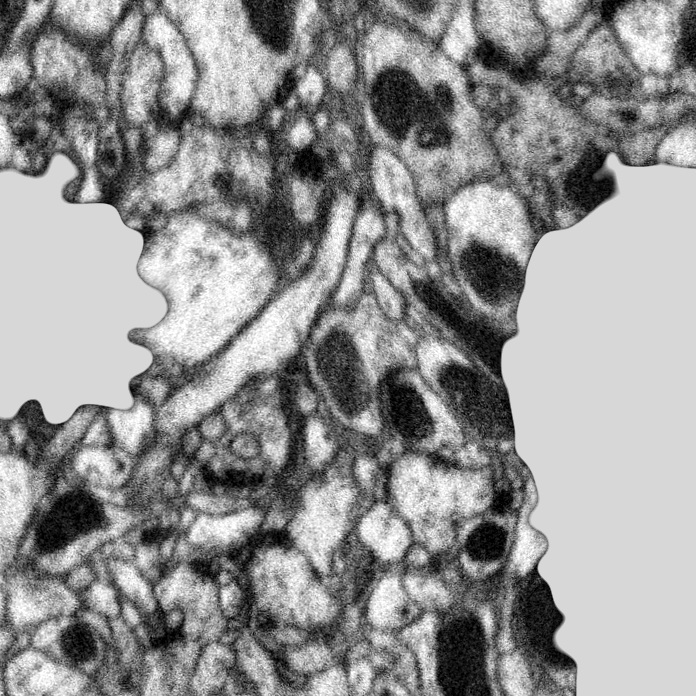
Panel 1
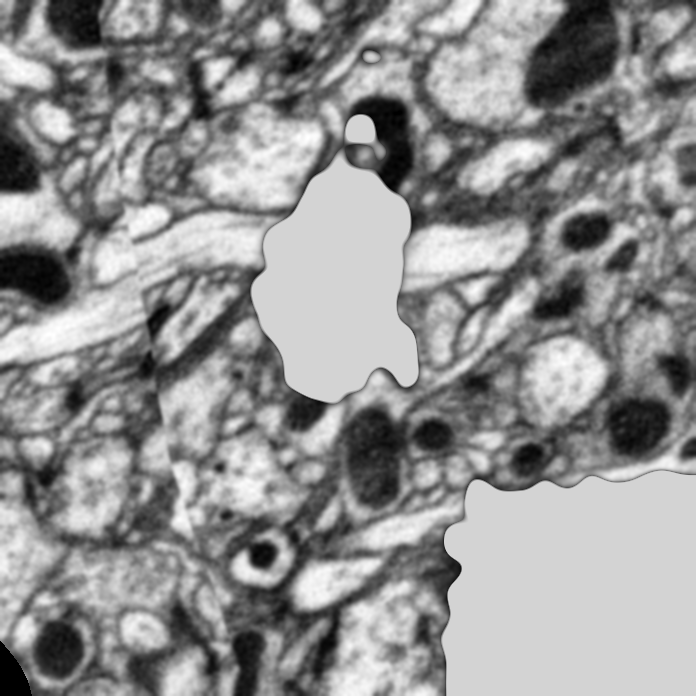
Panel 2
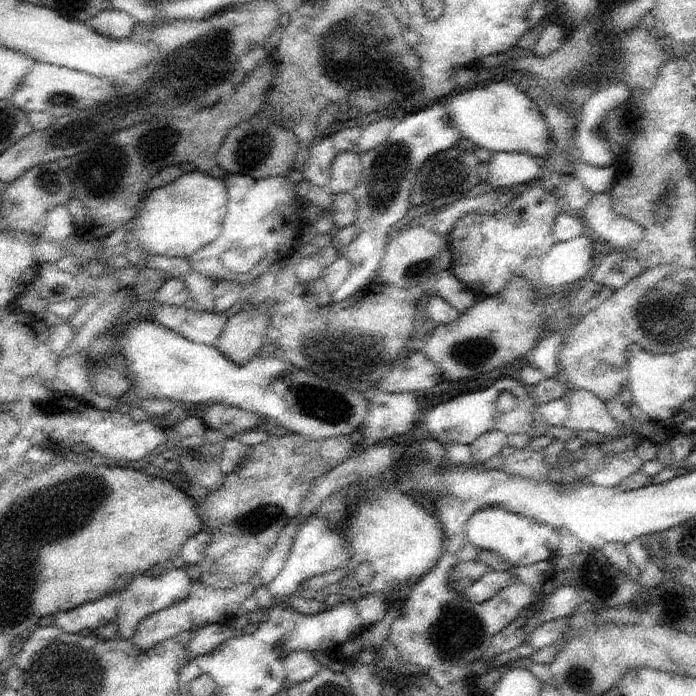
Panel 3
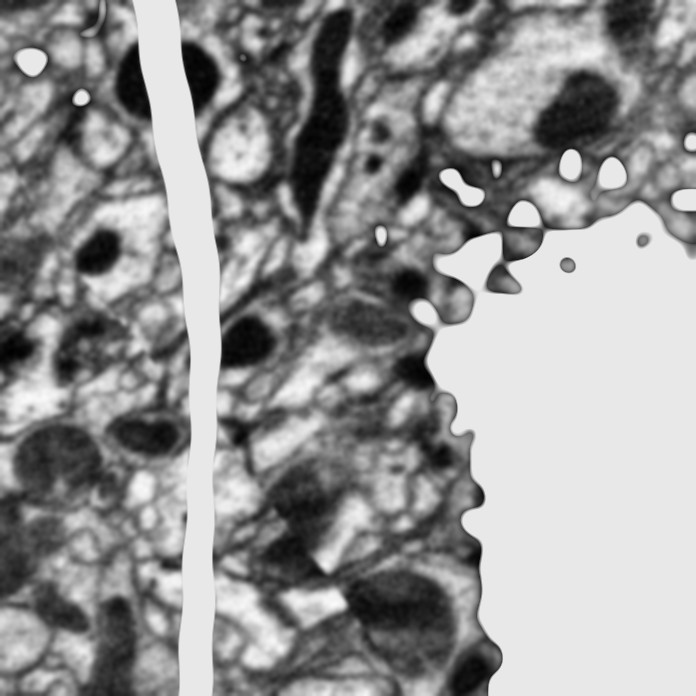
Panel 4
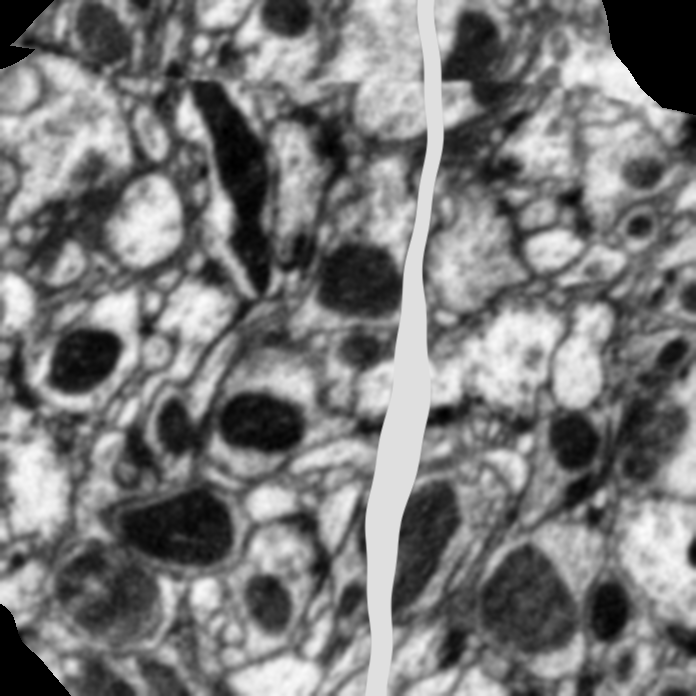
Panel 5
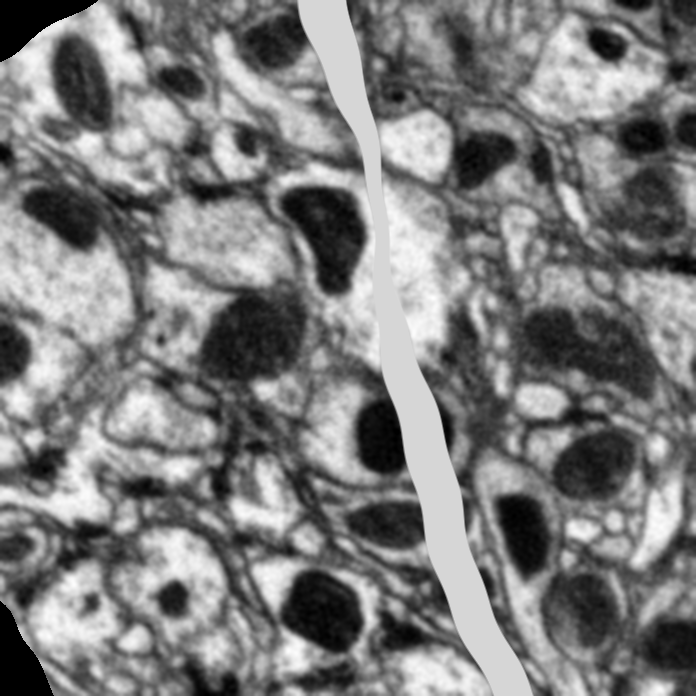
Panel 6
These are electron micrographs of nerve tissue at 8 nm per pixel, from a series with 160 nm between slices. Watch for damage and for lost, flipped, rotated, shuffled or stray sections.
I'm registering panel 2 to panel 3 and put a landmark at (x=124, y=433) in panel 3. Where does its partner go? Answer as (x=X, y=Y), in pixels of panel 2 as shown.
(x=516, y=159)

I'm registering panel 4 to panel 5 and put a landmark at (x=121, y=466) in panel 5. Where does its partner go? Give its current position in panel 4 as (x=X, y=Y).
(x=117, y=383)

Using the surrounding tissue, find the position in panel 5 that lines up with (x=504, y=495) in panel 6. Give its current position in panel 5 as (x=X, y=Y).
(x=215, y=516)

